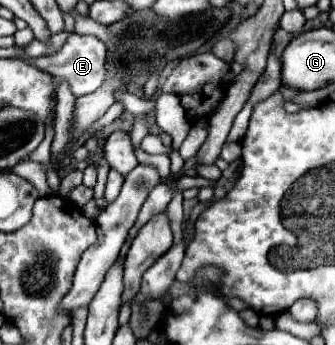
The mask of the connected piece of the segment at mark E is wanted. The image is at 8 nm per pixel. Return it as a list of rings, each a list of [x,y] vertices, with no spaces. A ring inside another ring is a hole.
[[[71,33],[59,53],[49,55],[49,57],[19,57],[19,59],[29,63],[29,65],[39,67],[43,73],[49,73],[53,77],[65,79],[75,97],[93,93],[105,81],[105,45],[95,35]]]

